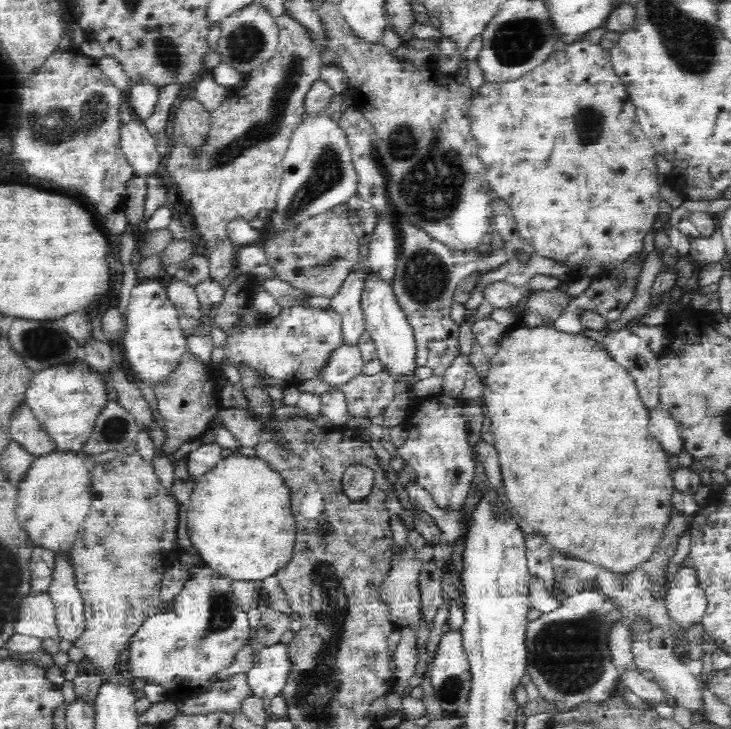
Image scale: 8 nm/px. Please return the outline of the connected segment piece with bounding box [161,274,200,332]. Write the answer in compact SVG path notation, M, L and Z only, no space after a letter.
M169 274L161 275L166 280L170 301L176 306L179 314L180 326L184 332L191 331L198 322L198 298L194 289L173 280Z

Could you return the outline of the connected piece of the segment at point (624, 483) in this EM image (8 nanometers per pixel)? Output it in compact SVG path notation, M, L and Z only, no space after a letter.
M534 322L517 325L504 334L498 344L498 352L492 358L485 378L484 397L488 416L491 418L491 431L498 452L501 481L507 492L508 506L528 531L543 536L550 548L560 551L565 557L590 562L616 576L626 576L640 569L642 564L646 564L660 548L666 524L670 520L670 512L674 509L672 498L675 488L673 470L663 444L656 438L646 438L650 436L649 408L641 401L634 379L604 352L600 340L594 341L580 333L564 334L558 332L554 326L545 328L542 327L542 323Z

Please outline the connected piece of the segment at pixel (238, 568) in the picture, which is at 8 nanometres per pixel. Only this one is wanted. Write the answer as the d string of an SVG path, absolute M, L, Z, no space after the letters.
M244 452L240 456L220 459L208 474L195 480L186 512L191 549L200 556L205 566L222 578L230 581L263 581L267 576L274 575L278 566L284 567L295 552L292 532L294 516L290 510L290 496L284 479L263 460Z

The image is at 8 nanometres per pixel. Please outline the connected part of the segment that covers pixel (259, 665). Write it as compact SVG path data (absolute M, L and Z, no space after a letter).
M274 644L254 654L252 668L245 673L245 684L254 697L274 699L280 695L288 672L287 645Z

